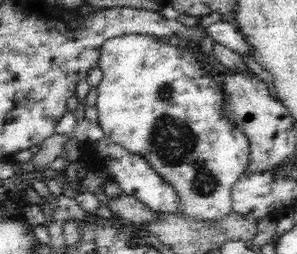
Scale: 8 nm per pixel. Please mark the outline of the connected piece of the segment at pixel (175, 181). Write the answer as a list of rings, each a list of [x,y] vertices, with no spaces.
[[[143,33],[117,36],[107,43],[103,44],[102,52],[99,54],[99,68],[102,71],[102,79],[98,85],[98,97],[96,99],[96,107],[98,110],[98,125],[103,129],[105,137],[111,142],[119,144],[132,154],[141,156],[148,166],[155,172],[158,172],[160,178],[167,184],[170,184],[178,196],[178,213],[182,218],[190,218],[190,220],[200,220],[200,222],[215,223],[223,220],[232,210],[232,188],[239,180],[239,177],[247,170],[250,163],[250,144],[244,136],[243,132],[235,128],[233,124],[228,122],[226,112],[224,111],[224,92],[219,88],[219,83],[211,77],[209,73],[197,57],[193,53],[179,46],[171,46],[167,42],[161,42],[155,35],[147,35]]]

